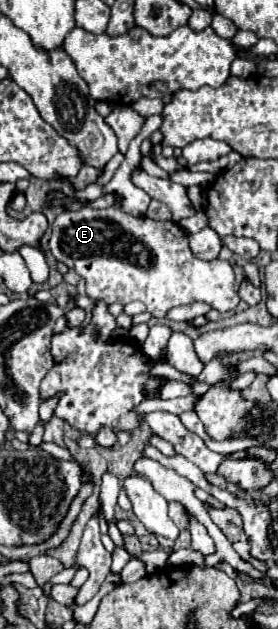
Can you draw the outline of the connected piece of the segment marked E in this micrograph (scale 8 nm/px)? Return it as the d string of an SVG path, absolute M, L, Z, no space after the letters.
M81 207L79 211L63 211L55 219L55 229L49 239L49 249L53 257L73 269L77 275L85 279L87 297L105 301L105 303L129 303L129 301L143 301L147 311L155 319L163 319L171 307L187 305L187 303L209 303L213 309L225 313L233 311L239 303L236 290L236 280L233 267L229 261L201 261L191 253L187 243L187 235L175 221L153 221L147 217L133 217L123 213L119 207L107 209L93 209Z

